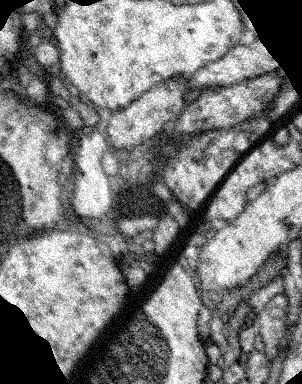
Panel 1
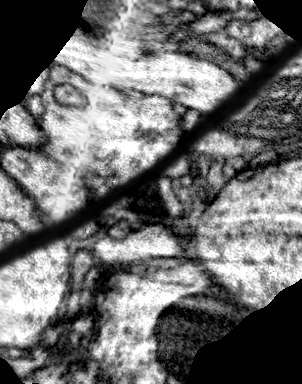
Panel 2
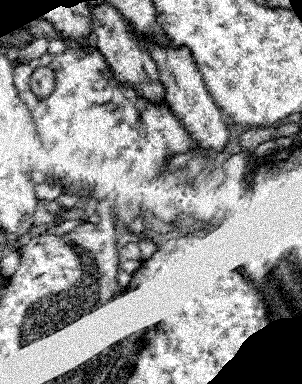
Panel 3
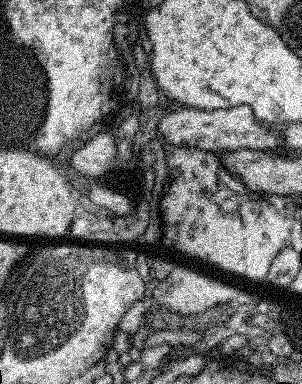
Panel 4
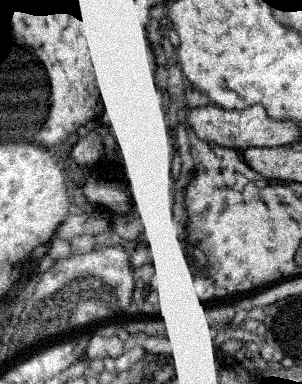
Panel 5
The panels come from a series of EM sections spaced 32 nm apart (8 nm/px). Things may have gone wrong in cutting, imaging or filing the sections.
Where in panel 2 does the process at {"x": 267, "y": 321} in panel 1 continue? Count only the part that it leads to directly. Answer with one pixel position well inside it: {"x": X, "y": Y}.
{"x": 255, "y": 33}

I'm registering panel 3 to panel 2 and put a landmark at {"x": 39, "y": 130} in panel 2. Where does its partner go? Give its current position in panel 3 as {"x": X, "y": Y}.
{"x": 79, "y": 49}

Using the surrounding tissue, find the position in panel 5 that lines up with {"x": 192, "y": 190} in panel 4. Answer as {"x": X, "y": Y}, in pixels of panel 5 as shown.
{"x": 214, "y": 181}

